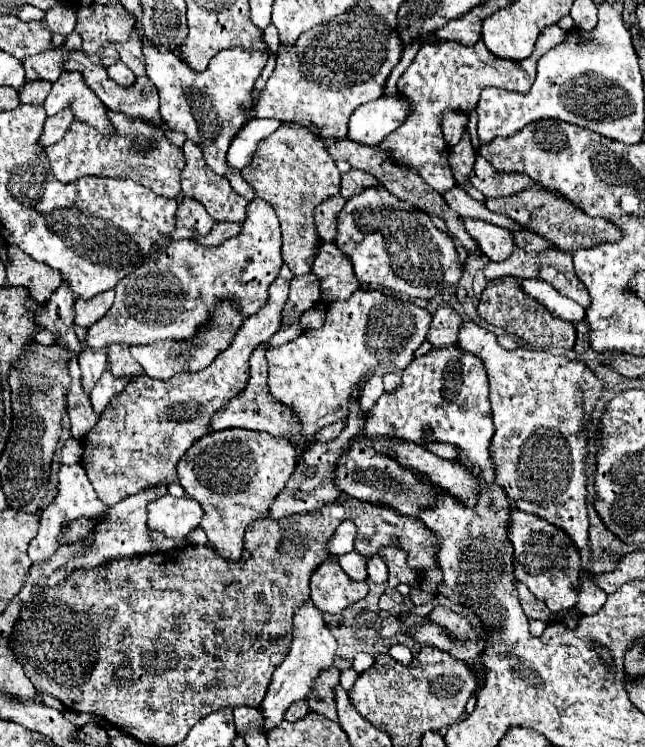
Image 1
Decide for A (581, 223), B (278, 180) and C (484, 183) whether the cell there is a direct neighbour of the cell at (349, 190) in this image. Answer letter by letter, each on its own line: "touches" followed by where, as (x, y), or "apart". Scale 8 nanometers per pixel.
A: apart
B: touches (340, 183)
C: apart

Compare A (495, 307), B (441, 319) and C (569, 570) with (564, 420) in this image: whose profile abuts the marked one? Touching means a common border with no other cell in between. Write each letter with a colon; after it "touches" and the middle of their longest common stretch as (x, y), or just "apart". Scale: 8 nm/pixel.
A: touches (538, 348)
B: touches (458, 332)
C: touches (558, 528)

